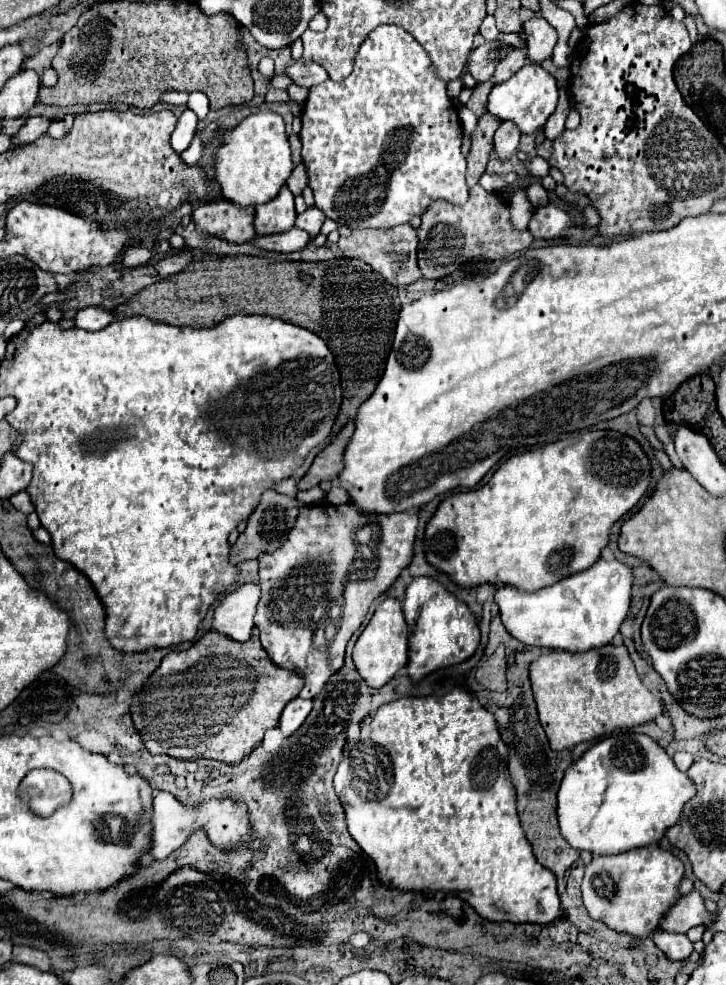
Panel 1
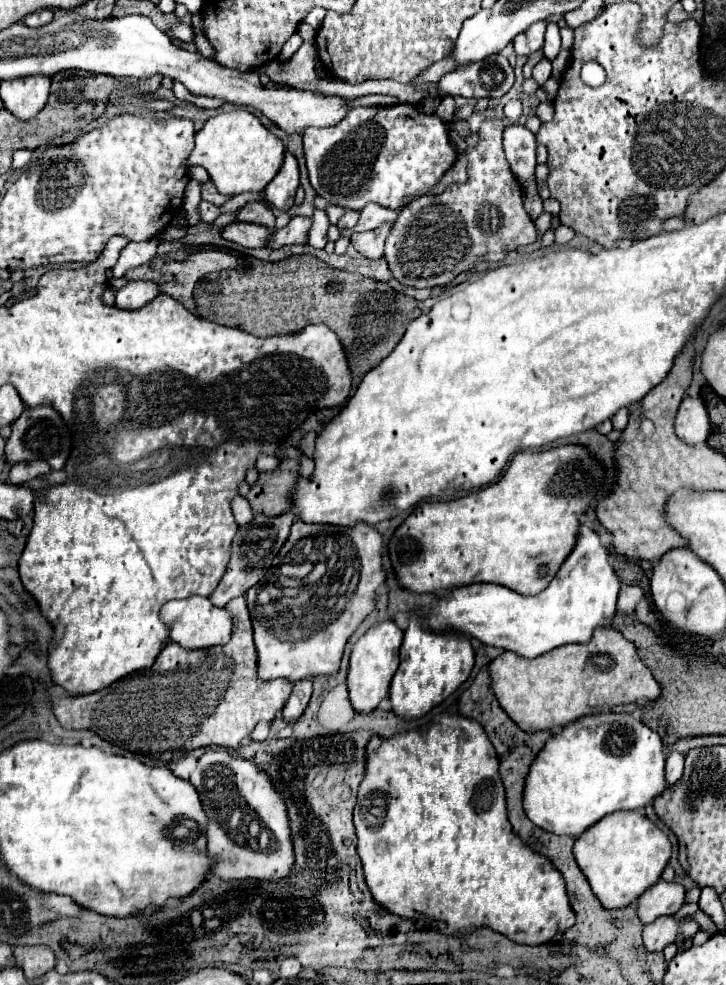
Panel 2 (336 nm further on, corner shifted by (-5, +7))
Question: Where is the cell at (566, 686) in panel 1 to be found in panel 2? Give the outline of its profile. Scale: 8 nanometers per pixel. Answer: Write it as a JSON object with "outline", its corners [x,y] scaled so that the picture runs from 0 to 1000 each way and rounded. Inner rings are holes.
{"outline":[[[843,636],[818,642],[810,654],[782,654],[738,668],[694,662],[675,672],[678,698],[694,723],[727,745],[744,741],[771,741],[791,731],[835,723],[854,715],[879,711],[898,713],[909,707],[909,696],[882,670],[876,656]]]}

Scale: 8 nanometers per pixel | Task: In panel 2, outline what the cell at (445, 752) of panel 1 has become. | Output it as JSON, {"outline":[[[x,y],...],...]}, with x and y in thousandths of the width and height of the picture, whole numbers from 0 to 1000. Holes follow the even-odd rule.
{"outline":[[[610,723],[592,735],[591,745],[583,745],[579,741],[562,741],[548,743],[540,749],[532,749],[521,761],[507,765],[504,770],[504,784],[493,800],[493,814],[488,820],[488,839],[493,849],[493,867],[501,879],[504,897],[521,918],[534,922],[545,930],[567,932],[567,926],[579,926],[601,934],[603,942],[612,948],[625,948],[631,944],[650,944],[658,940],[675,940],[678,944],[700,950],[702,954],[713,958],[752,958],[758,956],[769,946],[782,944],[791,938],[791,924],[785,922],[782,910],[780,910],[780,897],[771,889],[771,885],[763,881],[760,876],[749,869],[738,869],[713,849],[705,845],[705,839],[697,828],[697,810],[694,810],[694,798],[686,784],[686,768],[678,759],[667,739],[642,727]]]}

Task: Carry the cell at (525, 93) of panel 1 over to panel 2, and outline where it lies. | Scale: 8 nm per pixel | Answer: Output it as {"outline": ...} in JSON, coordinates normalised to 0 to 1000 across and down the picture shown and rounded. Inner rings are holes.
{"outline":[[[747,59],[738,67],[736,67],[736,71],[733,71],[733,79],[741,83],[741,87],[747,87],[749,83],[755,83],[755,79],[758,79],[758,61],[755,59]]]}

